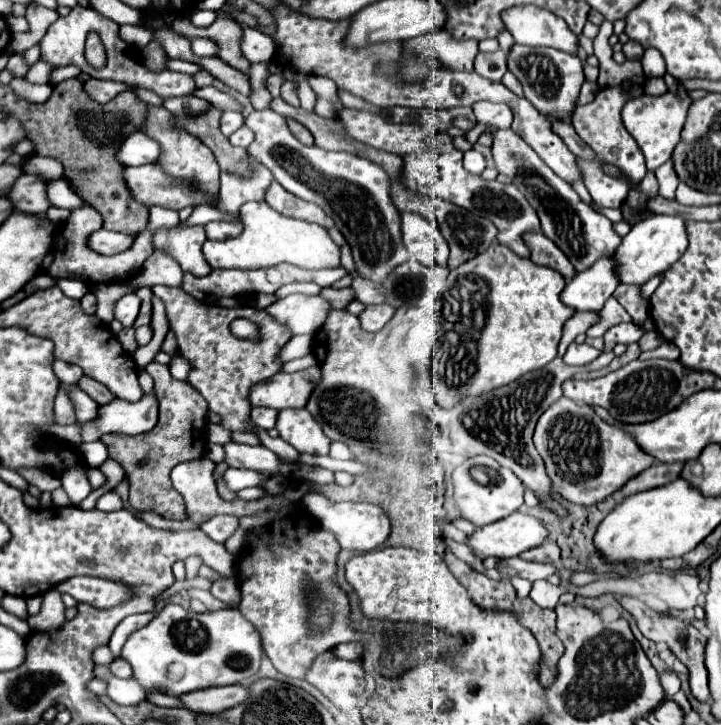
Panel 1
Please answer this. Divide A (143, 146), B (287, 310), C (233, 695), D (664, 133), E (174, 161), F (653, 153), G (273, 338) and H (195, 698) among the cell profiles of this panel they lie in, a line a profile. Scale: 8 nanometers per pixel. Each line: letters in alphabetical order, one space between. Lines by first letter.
A
B
C H
D F
E
G

